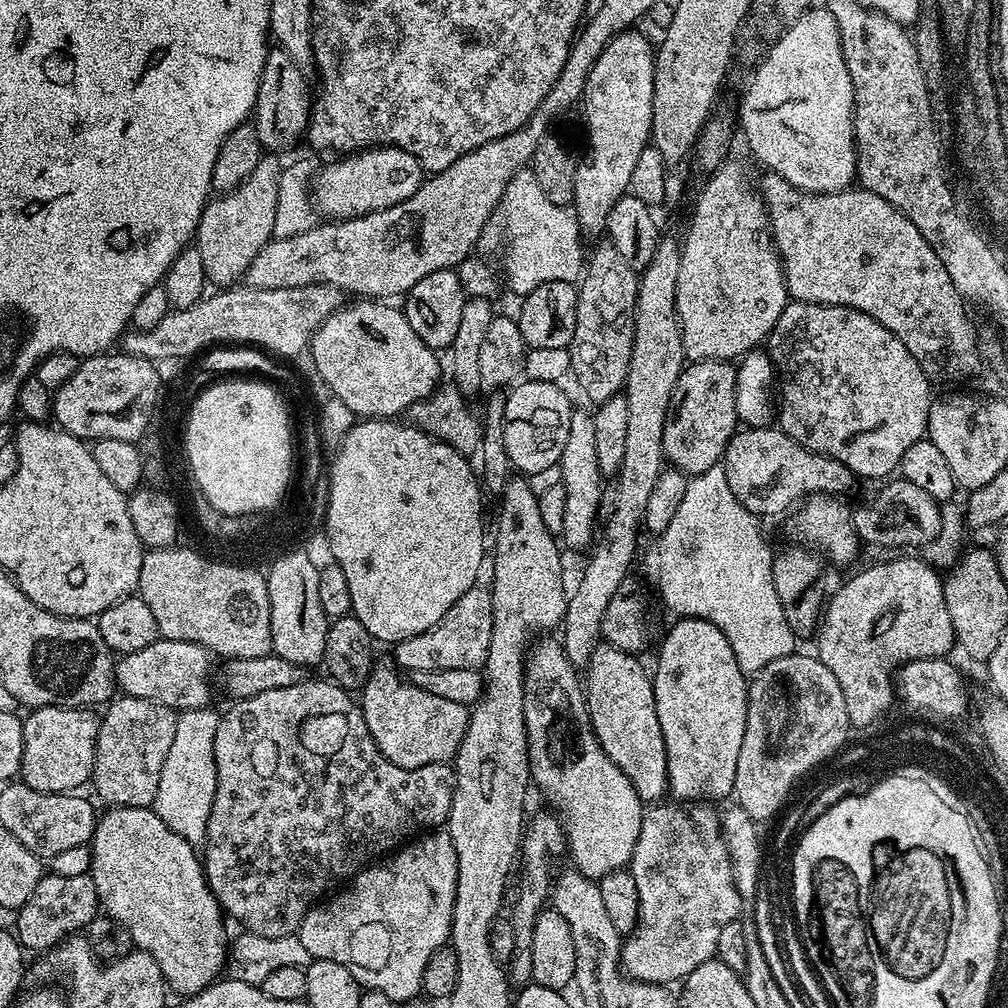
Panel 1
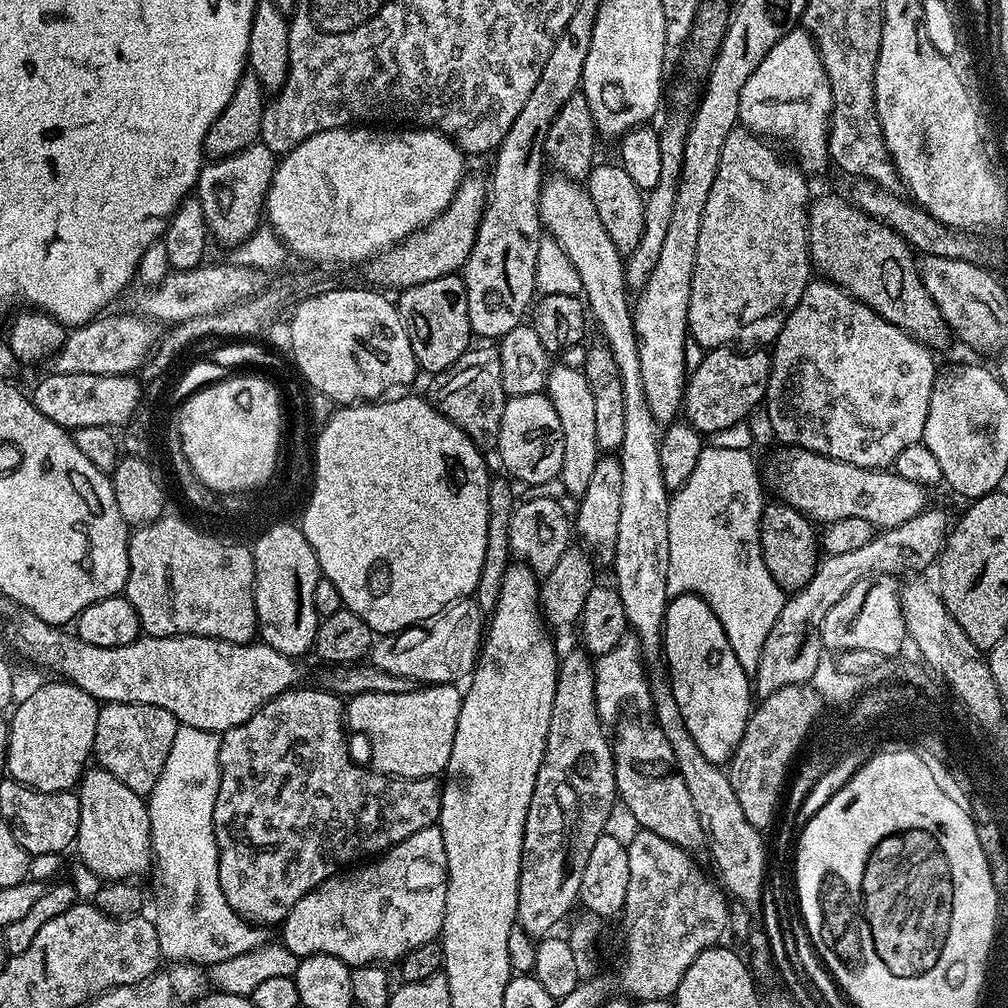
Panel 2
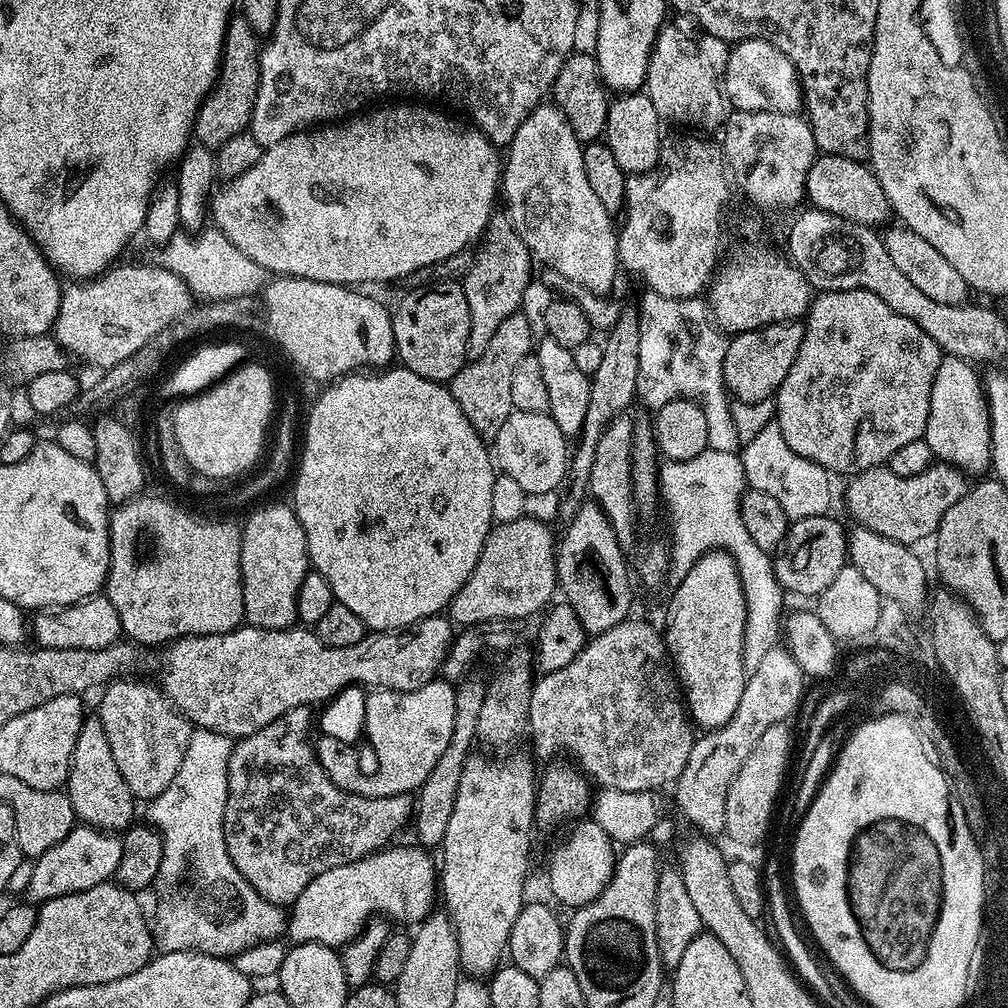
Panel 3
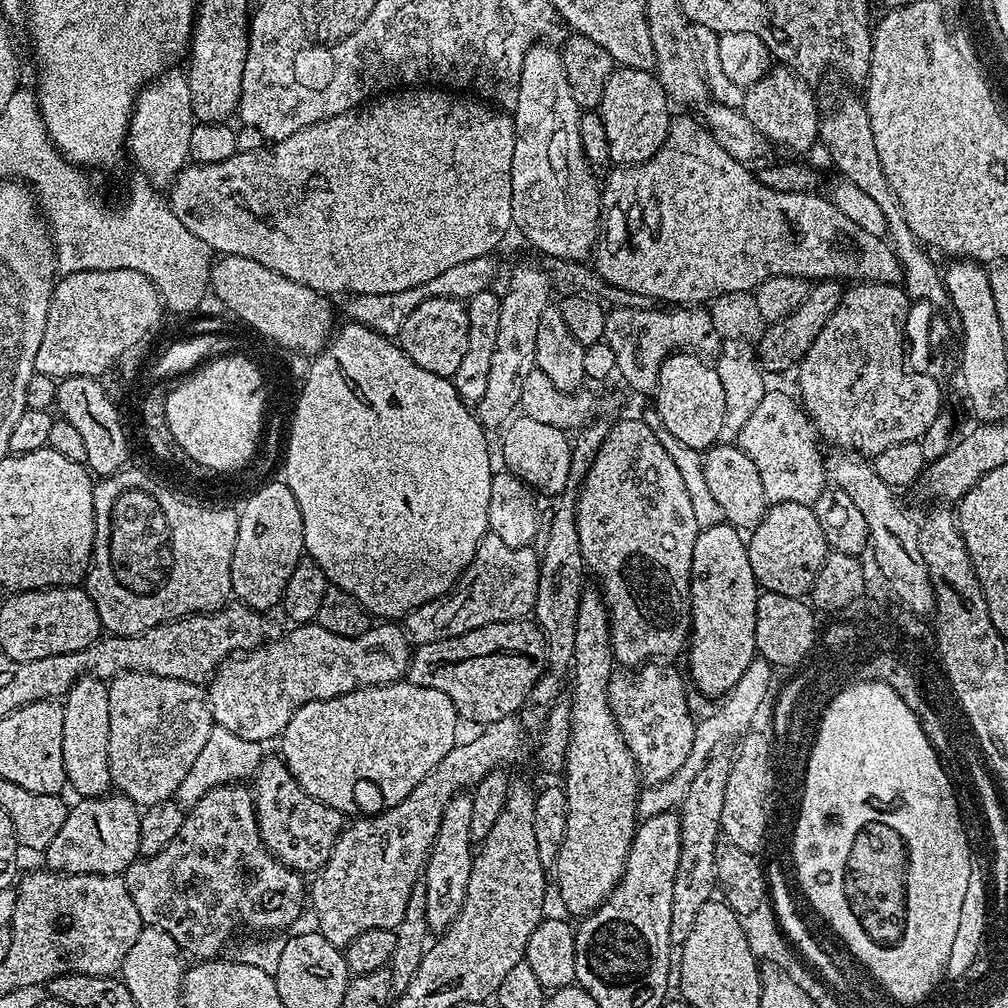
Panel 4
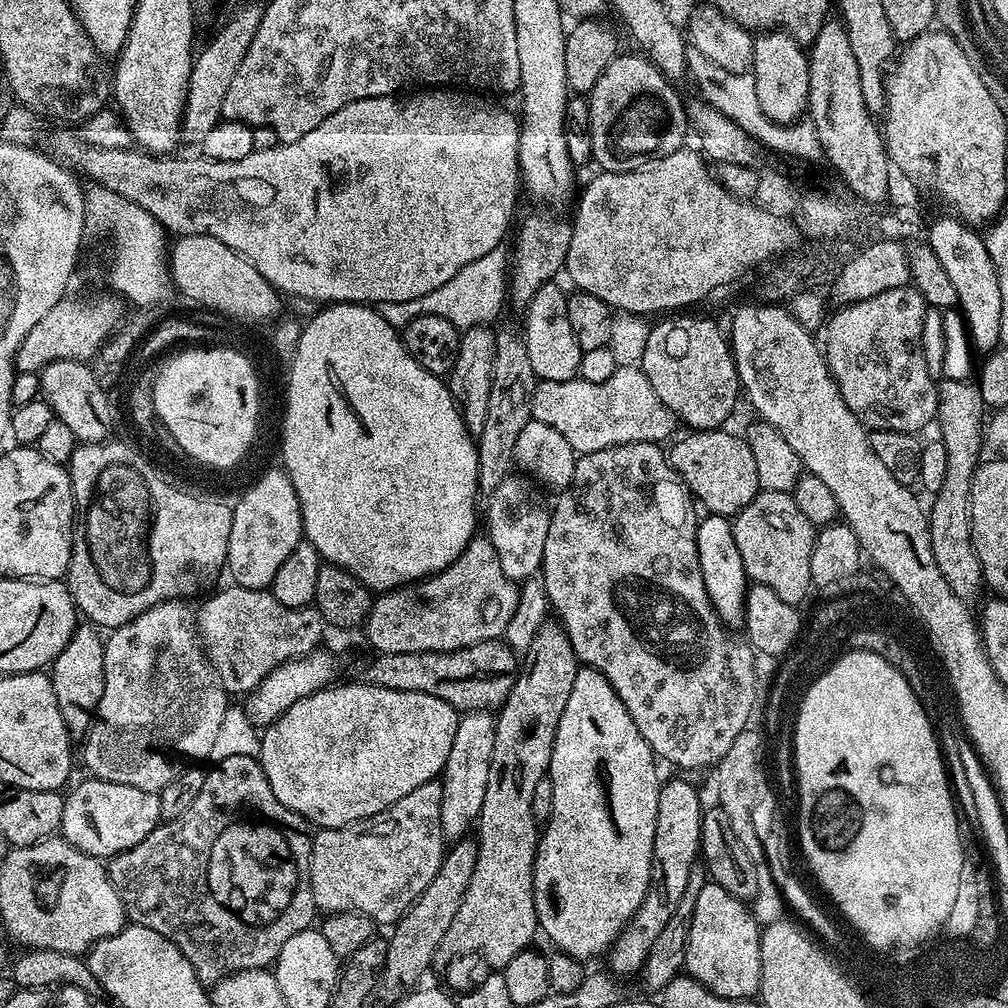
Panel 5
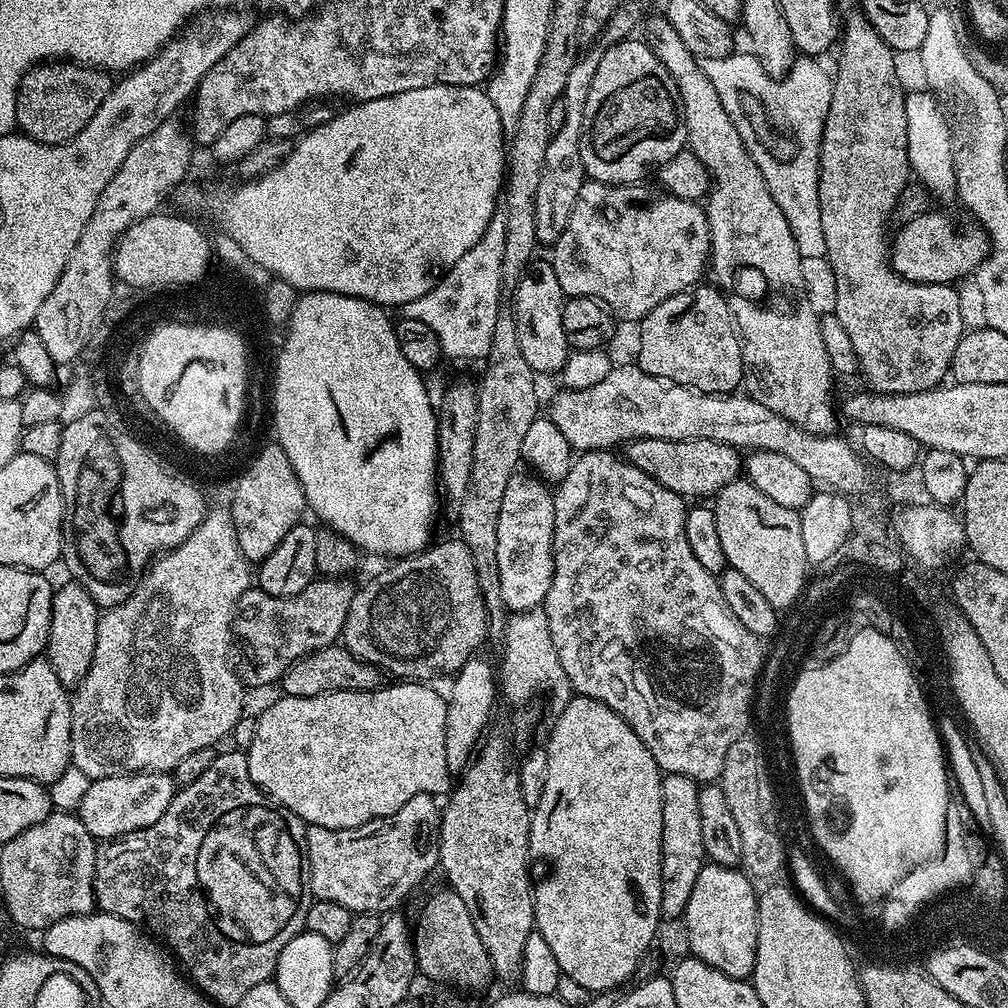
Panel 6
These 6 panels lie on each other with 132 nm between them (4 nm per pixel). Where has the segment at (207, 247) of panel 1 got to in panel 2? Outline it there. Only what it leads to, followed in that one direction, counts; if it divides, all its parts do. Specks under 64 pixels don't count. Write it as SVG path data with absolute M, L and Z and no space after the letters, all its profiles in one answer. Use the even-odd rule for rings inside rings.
M259 142L246 146L246 150L233 156L205 163L196 179L195 191L208 223L208 231L215 239L217 236L222 243L237 246L261 227L266 212L264 200L277 163L277 153Z

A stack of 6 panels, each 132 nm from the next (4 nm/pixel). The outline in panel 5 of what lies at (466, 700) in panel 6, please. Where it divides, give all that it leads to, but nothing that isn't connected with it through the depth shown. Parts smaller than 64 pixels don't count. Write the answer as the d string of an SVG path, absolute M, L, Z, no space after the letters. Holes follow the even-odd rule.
M477 710L460 716L458 730L454 730L454 742L450 746L450 758L442 773L442 802L440 817L445 841L455 842L467 837L480 819L482 798L486 798L486 782L490 778L490 754L494 754L494 730L496 718L491 711Z

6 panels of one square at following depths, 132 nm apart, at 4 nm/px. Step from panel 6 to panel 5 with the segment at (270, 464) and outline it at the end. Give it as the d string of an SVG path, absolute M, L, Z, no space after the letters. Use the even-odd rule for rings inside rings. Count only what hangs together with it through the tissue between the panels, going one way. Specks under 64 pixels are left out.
M282 471L279 475L274 472L268 477L257 475L248 486L241 494L240 501L235 501L232 510L226 572L232 575L231 583L235 587L268 590L282 562L286 562L294 546L304 540L304 523L298 494L287 472Z

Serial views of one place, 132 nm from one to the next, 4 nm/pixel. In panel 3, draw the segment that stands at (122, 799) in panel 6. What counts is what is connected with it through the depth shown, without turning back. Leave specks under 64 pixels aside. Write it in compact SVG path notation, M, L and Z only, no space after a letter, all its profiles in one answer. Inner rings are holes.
M87 826L72 828L70 834L58 842L58 846L50 846L43 858L35 861L26 891L27 903L39 906L66 894L90 890L90 886L107 884L115 877L120 859L122 839L117 833Z

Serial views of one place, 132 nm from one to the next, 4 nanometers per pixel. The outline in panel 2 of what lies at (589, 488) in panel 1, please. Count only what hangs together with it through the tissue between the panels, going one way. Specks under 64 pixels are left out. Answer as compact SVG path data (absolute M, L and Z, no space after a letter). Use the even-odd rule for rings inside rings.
M563 362L549 367L546 395L558 414L562 426L562 466L559 483L564 483L566 491L572 498L578 498L586 490L590 477L594 475L594 466L602 455L598 446L598 433L594 423L594 394L590 394L590 382L586 382L583 371L571 369Z

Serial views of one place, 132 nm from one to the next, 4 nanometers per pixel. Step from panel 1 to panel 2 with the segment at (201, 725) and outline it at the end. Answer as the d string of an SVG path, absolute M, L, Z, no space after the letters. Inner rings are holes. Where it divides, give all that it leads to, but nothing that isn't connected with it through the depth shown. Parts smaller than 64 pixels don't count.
M180 724L174 734L170 754L166 754L166 766L154 790L146 797L150 818L150 838L154 857L154 872L160 875L160 888L164 891L164 905L154 916L158 930L158 946L161 957L168 962L189 962L197 966L213 966L226 959L246 954L265 945L265 929L242 917L226 902L222 894L222 882L218 878L218 846L214 838L214 802L220 785L218 750L220 736L210 730L198 730L198 726Z

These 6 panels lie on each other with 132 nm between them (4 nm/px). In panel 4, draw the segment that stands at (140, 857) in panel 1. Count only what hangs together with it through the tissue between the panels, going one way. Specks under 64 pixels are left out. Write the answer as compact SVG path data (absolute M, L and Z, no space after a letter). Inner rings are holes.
M81 676L74 682L67 696L63 697L64 717L62 718L62 762L68 779L67 787L73 788L80 798L103 796L113 787L110 778L108 747L110 746L110 698L108 684L98 676Z

